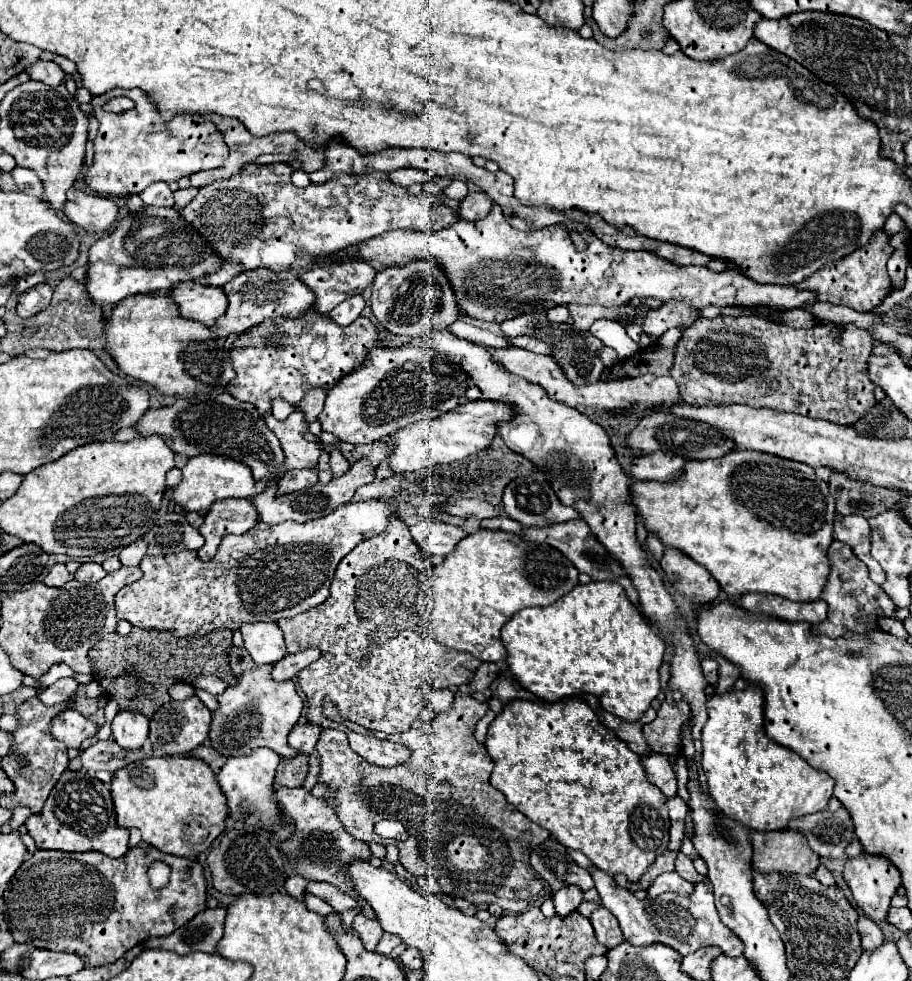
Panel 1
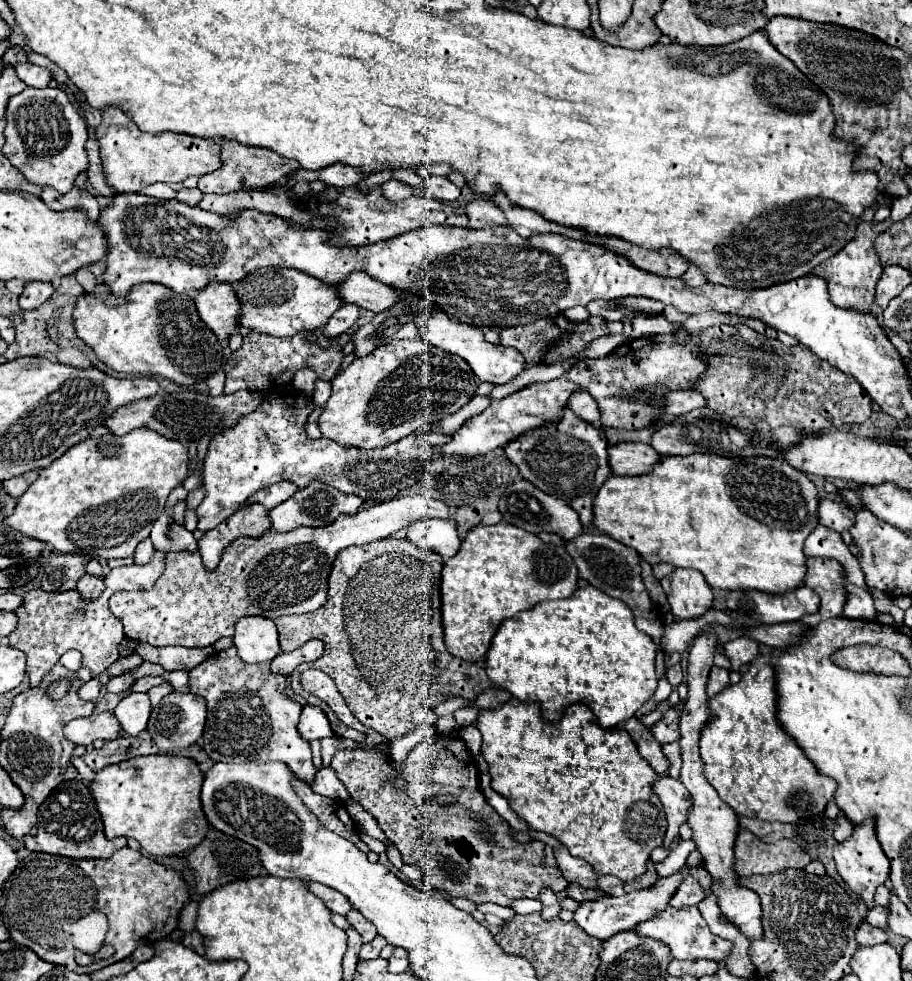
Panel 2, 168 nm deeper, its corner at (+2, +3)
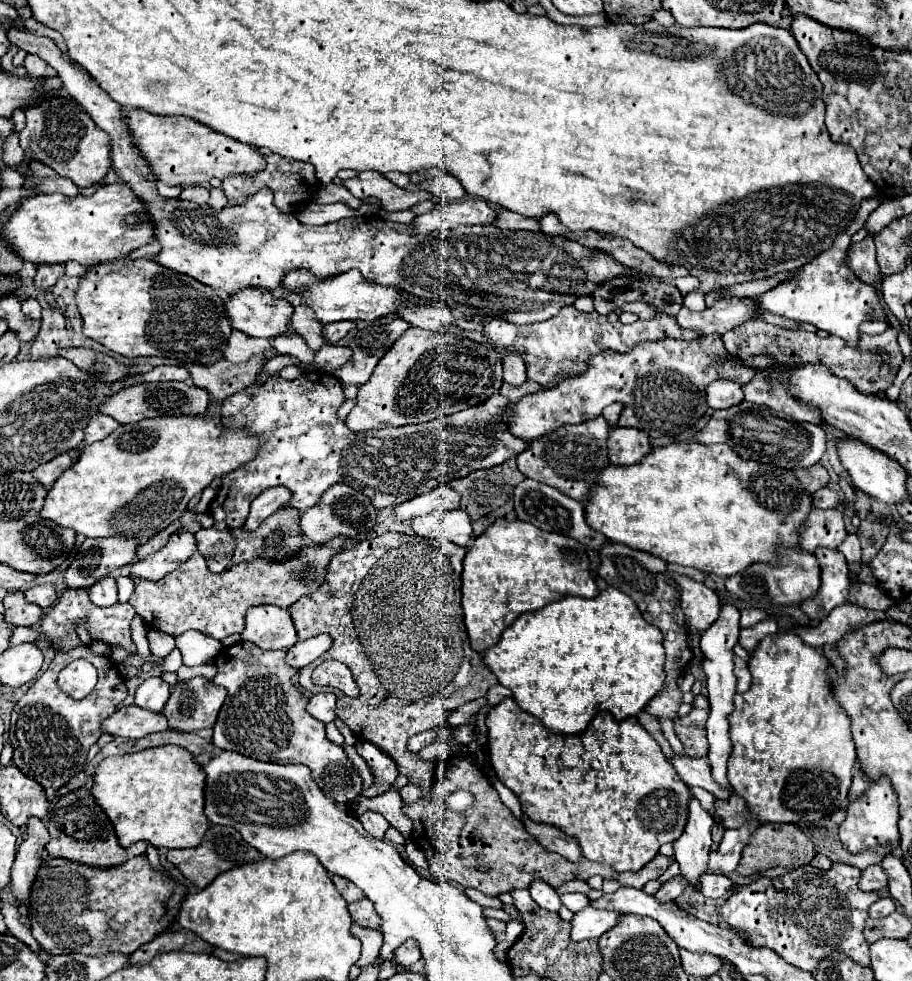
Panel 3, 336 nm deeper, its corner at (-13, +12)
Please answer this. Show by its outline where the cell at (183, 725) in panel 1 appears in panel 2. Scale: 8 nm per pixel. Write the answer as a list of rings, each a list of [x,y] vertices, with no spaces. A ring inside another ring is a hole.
[[[168,693],[162,697],[160,705],[152,709],[150,721],[148,721],[148,733],[152,735],[152,741],[162,749],[162,751],[174,751],[174,749],[186,749],[194,745],[202,733],[204,733],[204,723],[206,723],[206,705],[202,697],[196,697],[192,693]]]

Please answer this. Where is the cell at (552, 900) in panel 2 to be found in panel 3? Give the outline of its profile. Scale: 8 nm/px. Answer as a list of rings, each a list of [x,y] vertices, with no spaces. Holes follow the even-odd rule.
[[[531,882],[529,886],[529,892],[531,892],[531,898],[545,910],[551,910],[551,912],[557,912],[561,908],[561,902],[559,902],[559,894],[555,892],[555,888],[551,888],[549,884],[539,884],[539,882]]]

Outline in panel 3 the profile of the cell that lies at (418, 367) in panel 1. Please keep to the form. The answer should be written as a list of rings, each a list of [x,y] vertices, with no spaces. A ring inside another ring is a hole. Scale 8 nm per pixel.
[[[409,328],[403,336],[389,348],[389,352],[379,360],[371,380],[359,386],[357,406],[347,416],[347,426],[355,432],[373,430],[373,428],[387,428],[387,426],[403,426],[403,424],[419,424],[429,422],[435,418],[449,416],[469,406],[477,406],[499,392],[503,384],[503,356],[489,348],[487,344],[479,344],[475,340],[455,336],[447,330],[421,330]]]

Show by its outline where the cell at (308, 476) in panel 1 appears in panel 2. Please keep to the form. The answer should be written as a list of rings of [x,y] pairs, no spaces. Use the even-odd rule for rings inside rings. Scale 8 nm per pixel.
[[[280,481],[280,483],[274,483],[274,485],[270,485],[270,487],[260,489],[258,493],[254,493],[248,499],[248,503],[260,503],[266,509],[272,509],[272,507],[284,503],[286,499],[290,499],[296,493],[296,489],[298,487],[292,481]]]

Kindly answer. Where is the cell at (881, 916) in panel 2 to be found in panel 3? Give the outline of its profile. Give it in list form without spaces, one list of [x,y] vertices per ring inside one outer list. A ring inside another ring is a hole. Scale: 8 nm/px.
[[[879,898],[871,908],[869,908],[869,916],[871,918],[883,918],[887,914],[891,914],[895,910],[895,902],[891,898]]]

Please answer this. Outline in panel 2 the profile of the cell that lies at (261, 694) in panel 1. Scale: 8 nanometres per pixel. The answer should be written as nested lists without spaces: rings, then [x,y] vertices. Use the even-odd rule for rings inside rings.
[[[236,647],[210,655],[198,667],[188,671],[190,693],[206,699],[208,719],[202,735],[202,747],[214,761],[282,761],[294,775],[312,785],[316,769],[308,741],[298,735],[298,717],[302,705],[286,695],[286,677],[270,671],[270,663],[244,663]],[[226,695],[226,697],[222,697]],[[264,705],[264,709],[262,709]]]

